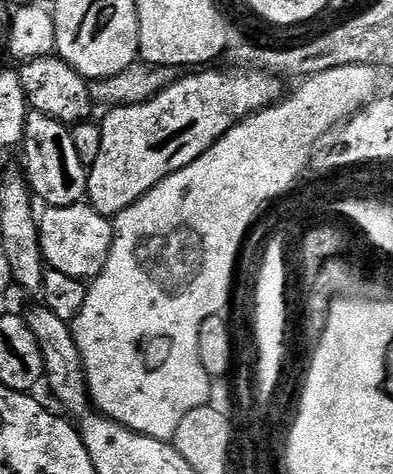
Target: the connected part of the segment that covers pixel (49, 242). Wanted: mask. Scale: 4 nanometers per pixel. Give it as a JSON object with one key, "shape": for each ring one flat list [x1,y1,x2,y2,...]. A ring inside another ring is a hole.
{"shape":[[86,202,74,203,68,207,47,207,38,216,39,237,43,262,48,268,65,273,67,277,90,281,111,252,111,242,115,236,112,220,99,215]]}

